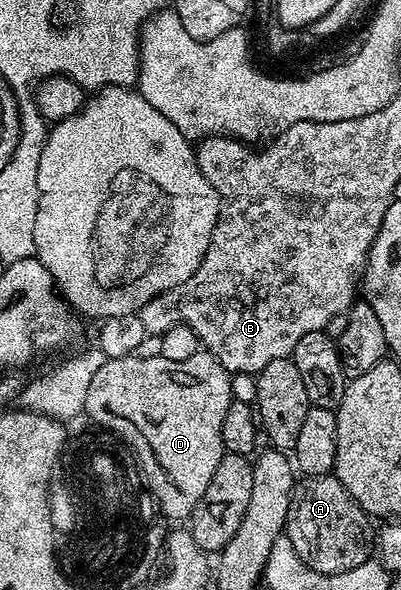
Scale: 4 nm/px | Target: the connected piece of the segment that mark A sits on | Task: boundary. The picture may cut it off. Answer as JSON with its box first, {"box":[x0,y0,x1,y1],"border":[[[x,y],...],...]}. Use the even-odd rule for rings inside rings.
{"box":[286,476,373,574],"border":[[[334,476],[322,478],[300,477],[295,483],[287,513],[286,536],[292,541],[297,556],[309,570],[319,573],[340,574],[357,568],[373,558],[372,519],[349,496],[349,492]]]}

